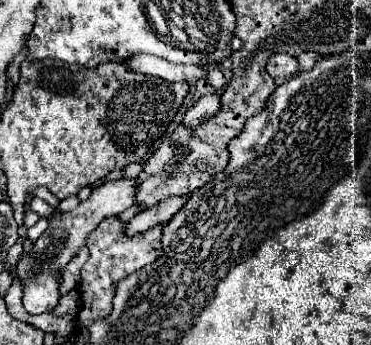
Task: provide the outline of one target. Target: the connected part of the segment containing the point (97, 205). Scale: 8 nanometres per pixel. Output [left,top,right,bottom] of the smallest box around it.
[17,178,137,314]

